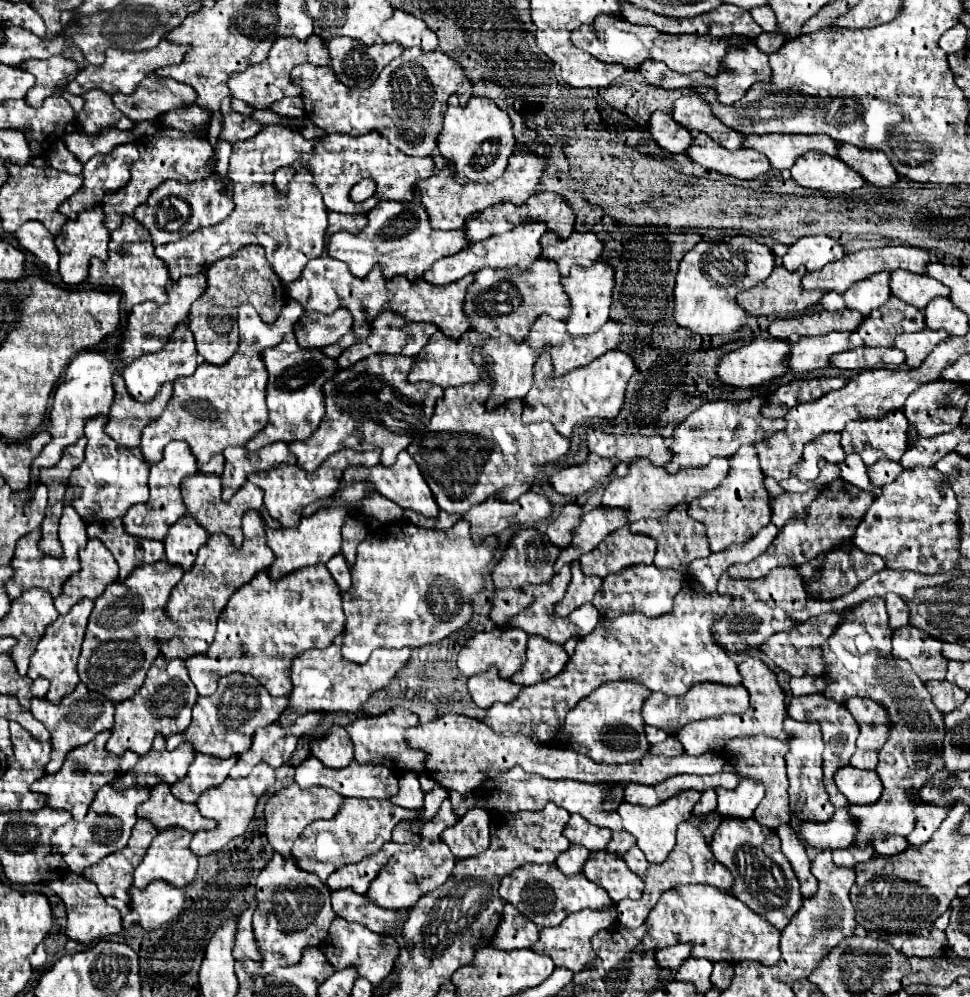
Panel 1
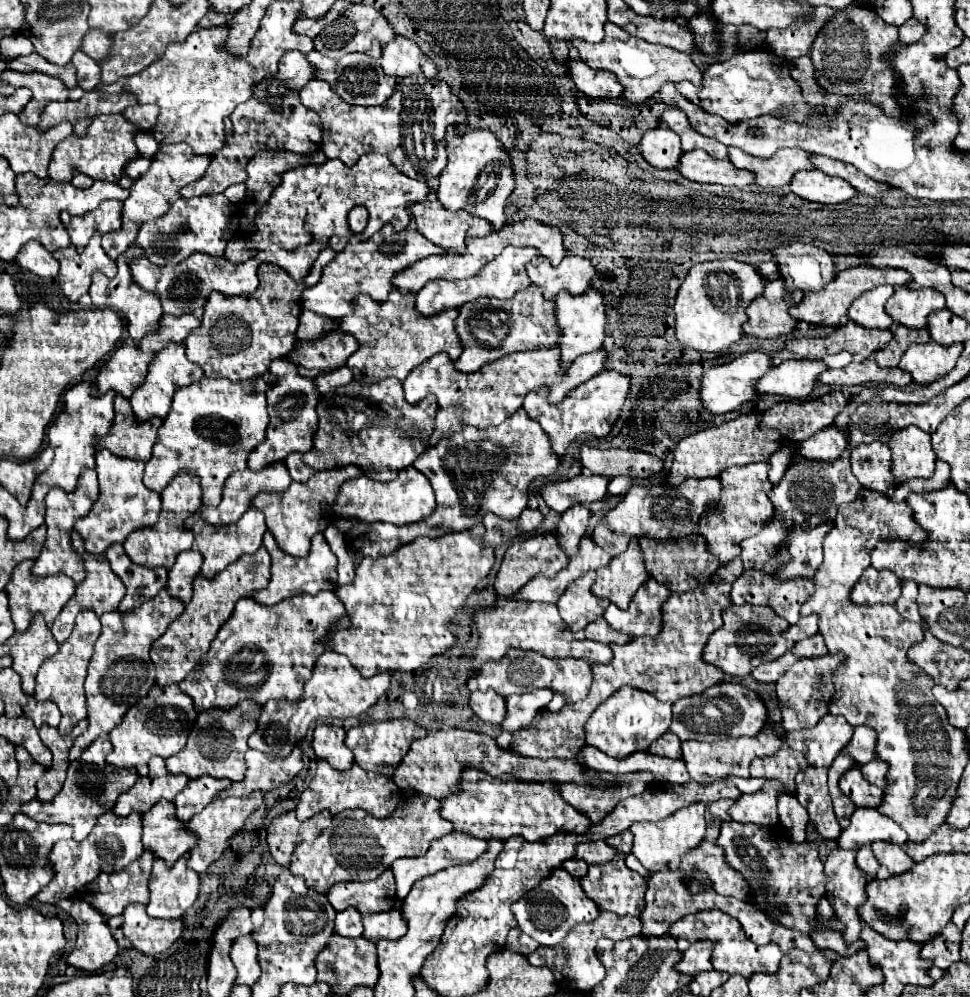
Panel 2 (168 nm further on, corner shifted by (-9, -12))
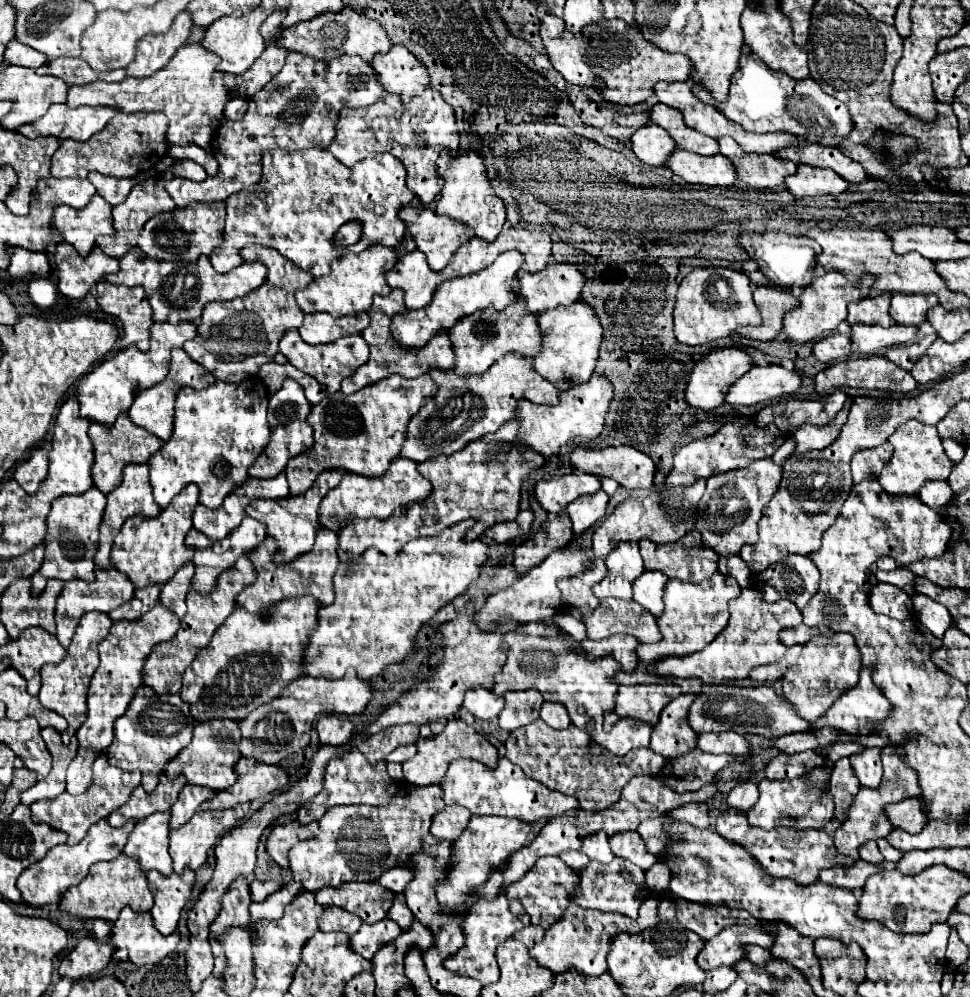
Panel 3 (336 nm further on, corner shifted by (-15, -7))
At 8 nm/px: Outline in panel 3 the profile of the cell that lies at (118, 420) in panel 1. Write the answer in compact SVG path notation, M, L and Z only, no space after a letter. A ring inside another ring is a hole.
M121 415L115 425L111 429L105 429L101 425L91 423L89 425L89 437L93 441L95 447L95 463L91 467L91 475L93 475L93 483L97 485L99 491L103 491L105 495L109 491L113 491L121 481L123 481L123 467L129 463L141 463L141 461L149 461L149 457L159 451L163 447L163 441L147 431L143 431L141 427L137 427L127 415Z

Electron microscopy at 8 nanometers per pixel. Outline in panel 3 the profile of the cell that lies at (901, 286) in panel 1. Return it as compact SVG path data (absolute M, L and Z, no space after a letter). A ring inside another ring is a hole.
M893 295L889 315L899 325L919 325L931 307L939 305L933 295Z

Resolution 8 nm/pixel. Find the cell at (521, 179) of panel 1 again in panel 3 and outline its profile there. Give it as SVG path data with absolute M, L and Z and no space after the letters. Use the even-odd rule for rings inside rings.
M405 207L399 211L399 219L405 221L409 235L417 249L427 255L427 263L433 271L441 271L451 255L473 237L465 225L423 207Z

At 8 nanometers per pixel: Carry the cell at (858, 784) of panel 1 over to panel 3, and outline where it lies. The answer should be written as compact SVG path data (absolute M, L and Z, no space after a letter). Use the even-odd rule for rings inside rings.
M865 749L863 753L855 753L849 757L855 769L855 775L863 787L879 787L881 783L881 749Z

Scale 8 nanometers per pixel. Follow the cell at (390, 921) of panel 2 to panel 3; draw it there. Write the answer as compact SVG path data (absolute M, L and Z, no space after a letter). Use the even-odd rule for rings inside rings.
M383 919L381 923L375 925L361 925L361 929L351 937L351 949L355 949L355 953L371 961L377 949L395 941L399 933L401 933L399 925L395 925L395 921L391 919Z

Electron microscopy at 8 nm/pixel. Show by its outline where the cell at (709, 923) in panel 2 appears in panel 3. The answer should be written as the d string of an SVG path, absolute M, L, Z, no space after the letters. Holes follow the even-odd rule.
M751 945L751 947L747 947L747 955L745 955L749 961L753 961L755 965L765 965L769 959L771 959L771 955L769 955L769 951L767 949L763 949L763 947L755 947L755 945Z

